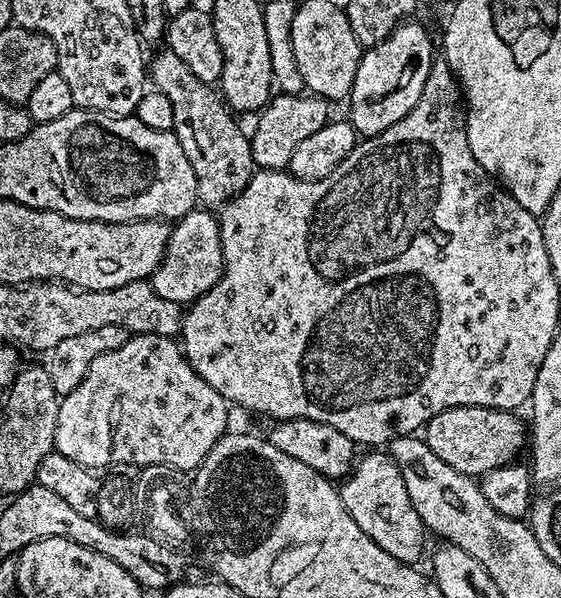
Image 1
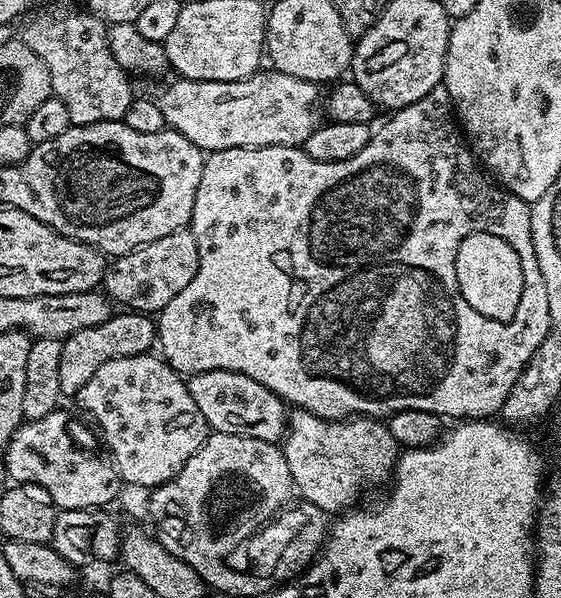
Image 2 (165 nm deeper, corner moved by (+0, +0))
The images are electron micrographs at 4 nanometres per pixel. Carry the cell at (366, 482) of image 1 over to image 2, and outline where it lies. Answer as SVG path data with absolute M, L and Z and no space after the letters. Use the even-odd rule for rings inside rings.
M303 410L293 411L289 415L288 431L282 441L282 447L286 464L290 466L292 482L300 498L320 507L327 514L340 514L351 509L355 505L352 503L375 484L387 485L393 479L396 462L402 451L383 419L354 416L342 420L323 420L321 416Z

